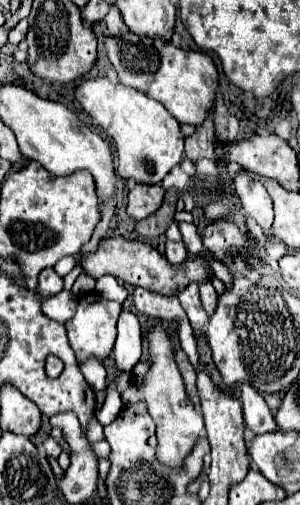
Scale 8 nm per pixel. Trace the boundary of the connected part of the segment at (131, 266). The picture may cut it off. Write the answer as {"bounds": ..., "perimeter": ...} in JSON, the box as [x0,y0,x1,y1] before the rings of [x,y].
{"bounds":[77,237,211,295],"perimeter":[[[125,237],[103,239],[99,243],[97,251],[83,253],[81,257],[77,257],[77,263],[81,263],[83,273],[87,273],[93,279],[97,279],[101,275],[113,275],[113,277],[117,277],[117,279],[121,279],[121,281],[125,281],[125,283],[129,283],[133,287],[139,285],[139,287],[143,287],[147,291],[163,293],[163,295],[177,293],[181,287],[185,287],[191,281],[203,283],[203,281],[207,281],[211,277],[211,267],[199,255],[195,259],[187,259],[185,265],[181,265],[181,267],[173,267],[149,243],[145,243],[145,241],[127,241]]]}

